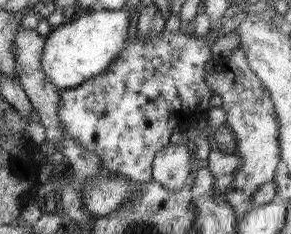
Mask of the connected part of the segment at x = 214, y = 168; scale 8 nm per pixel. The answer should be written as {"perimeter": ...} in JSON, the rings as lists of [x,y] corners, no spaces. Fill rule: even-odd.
{"perimeter":[[[213,132],[208,136],[210,152],[207,159],[210,171],[216,180],[216,194],[225,194],[232,183],[235,170],[241,166],[243,159],[238,154],[223,152],[215,142]]]}

